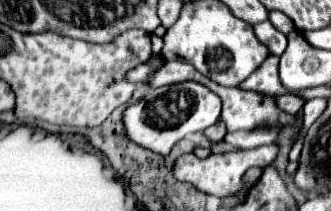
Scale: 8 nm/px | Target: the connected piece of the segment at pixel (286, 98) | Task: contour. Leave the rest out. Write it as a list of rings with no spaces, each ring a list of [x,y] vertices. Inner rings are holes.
[[[283,95],[283,107],[279,107],[279,109],[283,109],[285,113],[289,113],[289,115],[295,115],[301,107],[303,107],[303,99],[299,99],[299,97],[293,97],[293,95]]]

